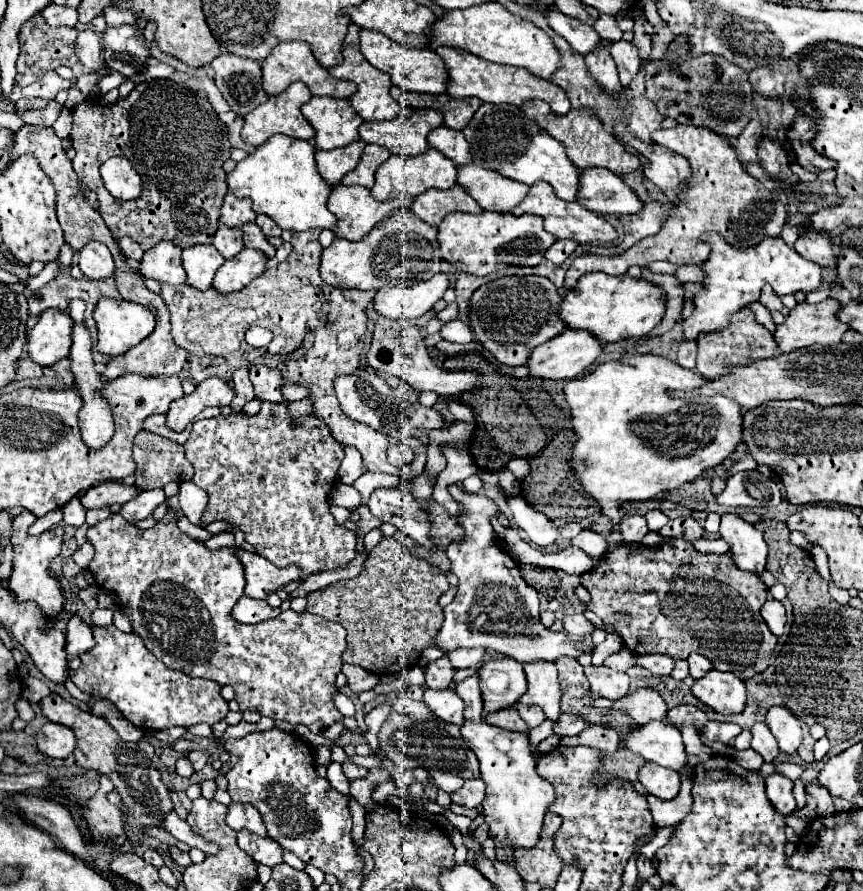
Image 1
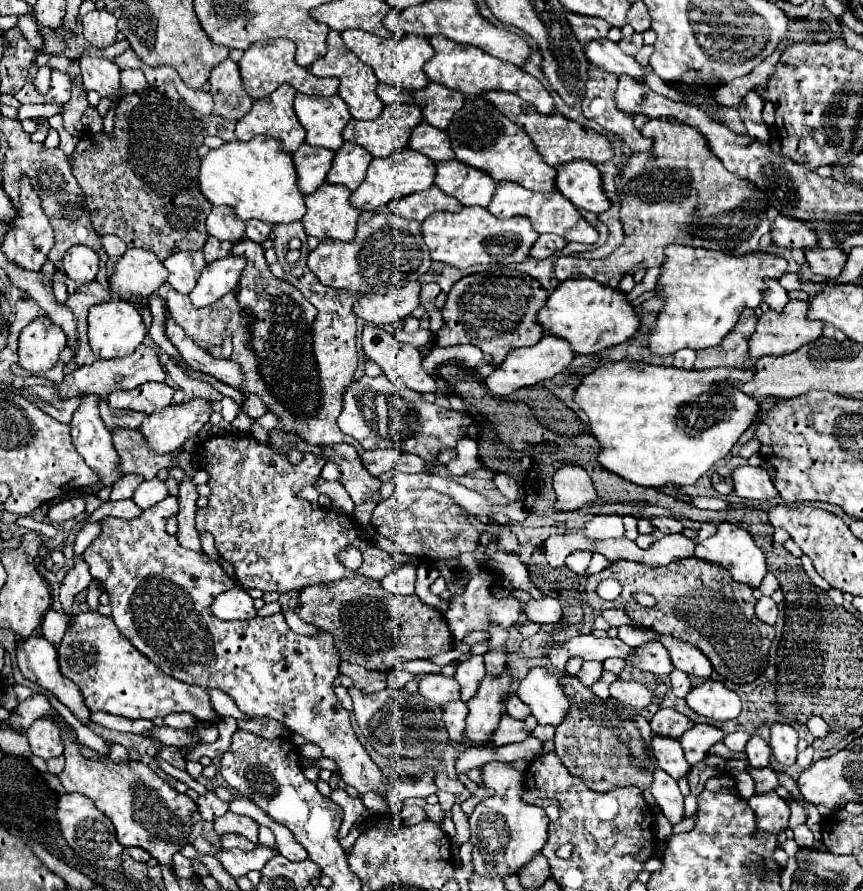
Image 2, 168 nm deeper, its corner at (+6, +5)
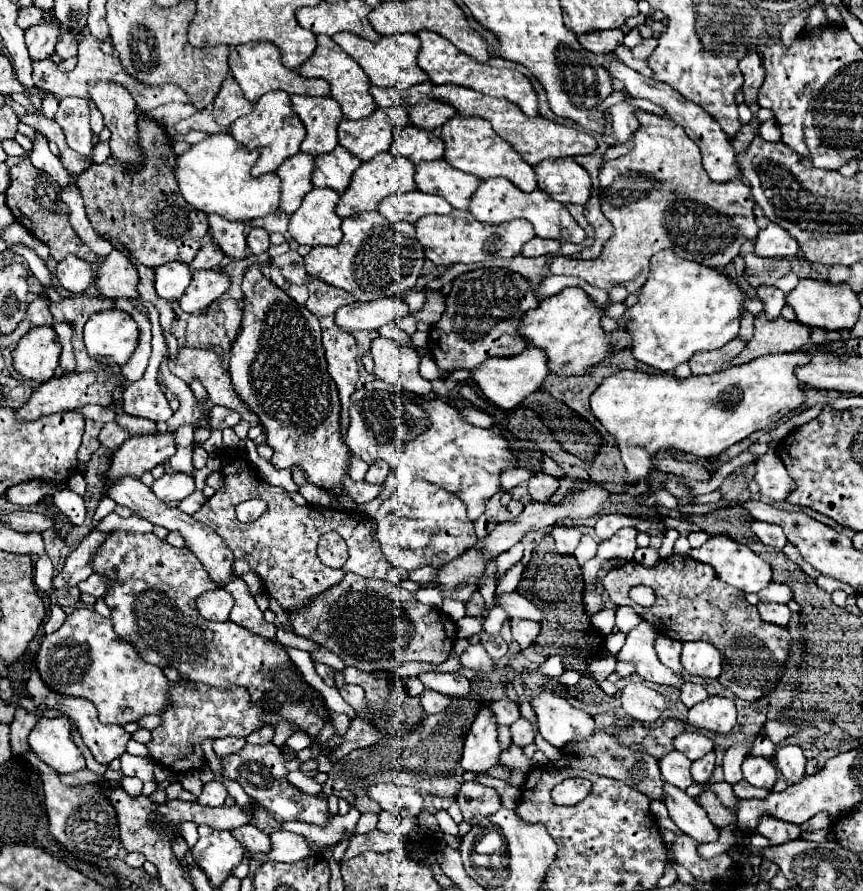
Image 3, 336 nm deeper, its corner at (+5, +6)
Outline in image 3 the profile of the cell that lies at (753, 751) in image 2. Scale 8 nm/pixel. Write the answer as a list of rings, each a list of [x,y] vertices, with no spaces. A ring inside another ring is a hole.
[[[745,757],[741,771],[747,783],[751,783],[753,787],[763,787],[767,791],[771,791],[777,781],[777,769],[765,757]]]

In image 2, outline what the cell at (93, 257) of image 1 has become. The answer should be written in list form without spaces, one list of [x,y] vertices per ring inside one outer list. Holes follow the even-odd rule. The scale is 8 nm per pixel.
[[[72,246],[62,258],[64,272],[78,284],[86,284],[98,274],[98,254],[90,246]]]

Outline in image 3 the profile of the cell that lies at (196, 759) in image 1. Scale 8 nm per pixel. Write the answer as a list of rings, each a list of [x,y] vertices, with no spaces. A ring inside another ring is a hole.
[[[223,737],[223,739],[215,739],[213,743],[213,751],[217,757],[225,757],[231,753],[237,753],[241,747],[245,745],[245,739],[235,739],[235,737]]]

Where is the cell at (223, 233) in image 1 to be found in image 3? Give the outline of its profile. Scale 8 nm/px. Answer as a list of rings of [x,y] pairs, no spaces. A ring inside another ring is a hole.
[[[205,241],[203,247],[199,249],[199,253],[195,255],[195,259],[189,263],[189,269],[191,271],[197,271],[197,269],[217,269],[223,257],[225,257],[223,251],[213,241]]]

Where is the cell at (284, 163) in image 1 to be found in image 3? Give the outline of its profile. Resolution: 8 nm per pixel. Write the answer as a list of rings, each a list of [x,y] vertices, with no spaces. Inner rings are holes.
[[[215,133],[207,135],[203,141],[191,145],[185,153],[177,157],[175,165],[175,179],[179,183],[179,191],[183,199],[193,207],[199,209],[207,215],[217,213],[227,221],[247,221],[247,219],[257,219],[265,217],[269,213],[277,213],[279,205],[279,177],[275,173],[267,173],[263,177],[251,177],[251,167],[255,165],[259,151],[247,151],[243,145],[239,145],[229,133]]]

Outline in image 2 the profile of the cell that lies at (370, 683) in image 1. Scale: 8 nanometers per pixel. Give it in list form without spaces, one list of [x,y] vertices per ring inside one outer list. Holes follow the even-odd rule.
[[[342,662],[340,664],[340,674],[350,676],[354,680],[354,686],[360,688],[362,692],[378,692],[378,690],[386,688],[386,676],[388,676],[388,672],[366,672],[358,664]]]

